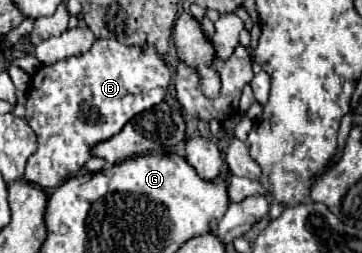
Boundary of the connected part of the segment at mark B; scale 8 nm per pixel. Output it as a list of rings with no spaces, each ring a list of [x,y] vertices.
[[[98,39],[92,45],[90,53],[84,53],[82,57],[68,57],[52,65],[42,65],[32,77],[26,101],[26,121],[38,137],[38,149],[28,157],[26,163],[26,181],[42,189],[52,189],[64,183],[68,177],[76,175],[90,159],[90,145],[110,139],[134,115],[158,105],[166,95],[168,83],[170,69],[162,61],[154,45],[126,47],[118,39]]]

